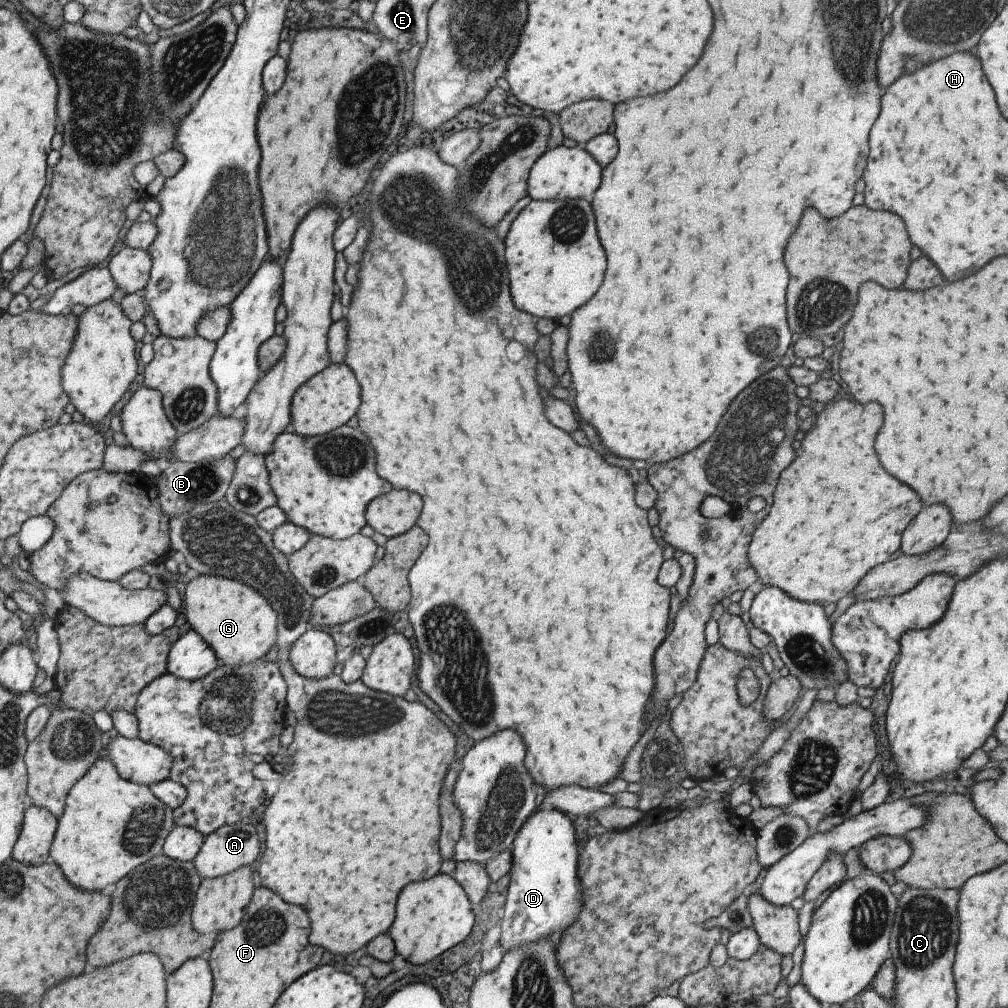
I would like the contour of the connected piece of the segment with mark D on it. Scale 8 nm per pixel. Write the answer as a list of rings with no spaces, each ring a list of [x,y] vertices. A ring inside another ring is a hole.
[[[541,806],[521,823],[512,840],[513,849],[510,850],[512,856],[508,872],[510,879],[498,938],[502,951],[541,939],[551,939],[553,944],[557,944],[565,928],[577,918],[580,902],[584,901],[584,897],[582,896],[582,883],[578,878],[577,845],[575,845],[573,834],[571,818],[553,808]]]

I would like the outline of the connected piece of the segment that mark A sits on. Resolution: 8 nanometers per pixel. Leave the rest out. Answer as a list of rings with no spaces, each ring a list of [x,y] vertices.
[[[244,820],[220,826],[215,832],[209,833],[203,838],[201,846],[192,860],[199,878],[221,876],[236,868],[251,864],[259,854],[259,840],[257,840],[254,829],[253,824]]]

